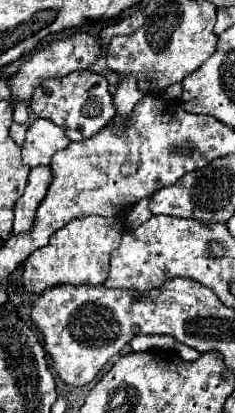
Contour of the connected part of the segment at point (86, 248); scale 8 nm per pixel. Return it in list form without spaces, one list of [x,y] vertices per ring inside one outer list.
[[[84,216],[78,218],[50,238],[48,246],[34,250],[24,262],[24,286],[28,292],[40,296],[54,286],[80,286],[80,284],[100,284],[108,278],[108,262],[112,250],[120,246],[124,228],[116,218]]]

